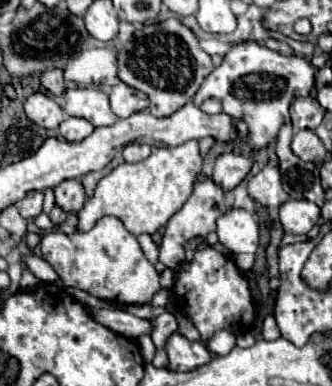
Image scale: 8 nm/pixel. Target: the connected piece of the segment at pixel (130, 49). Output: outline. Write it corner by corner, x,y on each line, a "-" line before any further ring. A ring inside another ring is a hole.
177,18
145,24
145,28
137,30
131,40
117,44
117,66
121,82
145,92
149,96
151,114
159,118
185,106
195,96
207,74
215,68
211,56
201,50
197,34

